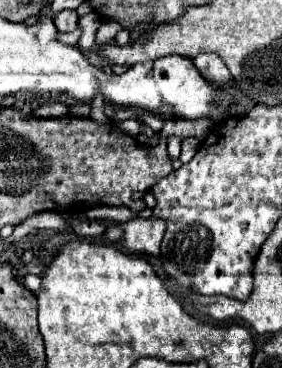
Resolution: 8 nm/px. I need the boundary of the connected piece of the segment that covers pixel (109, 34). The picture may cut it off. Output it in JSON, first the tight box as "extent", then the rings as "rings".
{"extent":[95,20,122,45],"rings":[[[115,20],[103,21],[99,27],[95,40],[101,45],[115,39],[117,33],[122,30],[122,26]]]}

